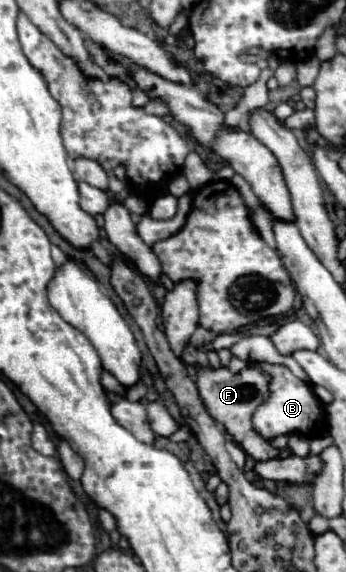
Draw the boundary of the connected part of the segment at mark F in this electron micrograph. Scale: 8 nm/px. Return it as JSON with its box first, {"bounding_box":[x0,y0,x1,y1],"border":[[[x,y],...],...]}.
{"bounding_box":[196,365,280,461],"border":[[[246,365],[244,369],[240,369],[238,373],[232,373],[230,369],[226,367],[218,367],[218,369],[198,369],[198,379],[196,379],[196,385],[198,385],[198,391],[200,391],[200,397],[206,405],[206,411],[218,421],[224,425],[224,429],[232,435],[232,439],[246,451],[246,455],[254,457],[256,461],[268,461],[268,459],[274,459],[278,457],[280,449],[276,449],[272,445],[270,439],[264,439],[256,429],[254,429],[254,423],[252,423],[252,415],[254,411],[264,403],[268,401],[268,385],[270,385],[270,375],[264,373],[262,369],[254,367],[254,365]]]}

